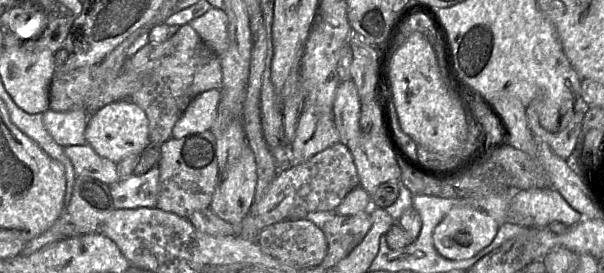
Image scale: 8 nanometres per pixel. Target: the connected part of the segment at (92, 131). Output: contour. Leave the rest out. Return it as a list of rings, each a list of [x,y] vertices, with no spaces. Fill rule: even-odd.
[[[130,100],[111,102],[89,116],[85,138],[98,155],[118,164],[129,155],[140,155],[150,145],[148,118]]]

